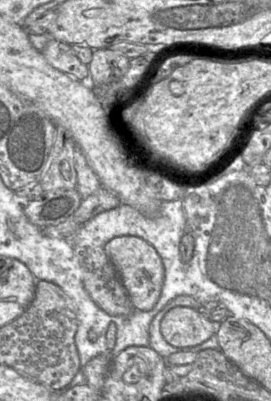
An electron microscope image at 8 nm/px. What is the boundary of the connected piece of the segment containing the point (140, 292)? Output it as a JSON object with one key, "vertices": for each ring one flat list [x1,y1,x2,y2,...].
{"vertices":[[118,236,103,247,115,266,135,310,149,311,156,305,164,282,164,266,155,248,137,236]]}

